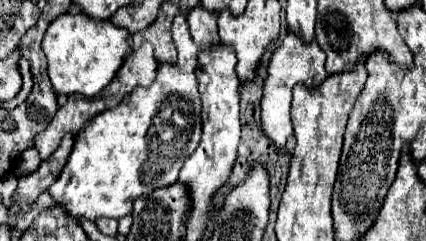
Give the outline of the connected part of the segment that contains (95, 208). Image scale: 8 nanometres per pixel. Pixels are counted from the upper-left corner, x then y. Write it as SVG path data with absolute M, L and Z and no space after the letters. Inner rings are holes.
M175 16L171 26L173 42L177 46L179 60L177 64L159 64L157 68L157 80L149 88L135 88L129 96L121 100L119 106L113 110L101 112L95 116L83 134L75 140L73 152L61 172L61 176L55 180L55 184L49 188L51 198L57 206L61 206L67 216L73 220L99 220L99 218L123 218L133 212L133 202L139 196L147 196L149 192L157 188L165 188L175 184L177 174L191 156L191 152L197 148L201 140L201 98L197 90L197 76L195 76L195 64L197 64L197 46L191 40L187 18Z

